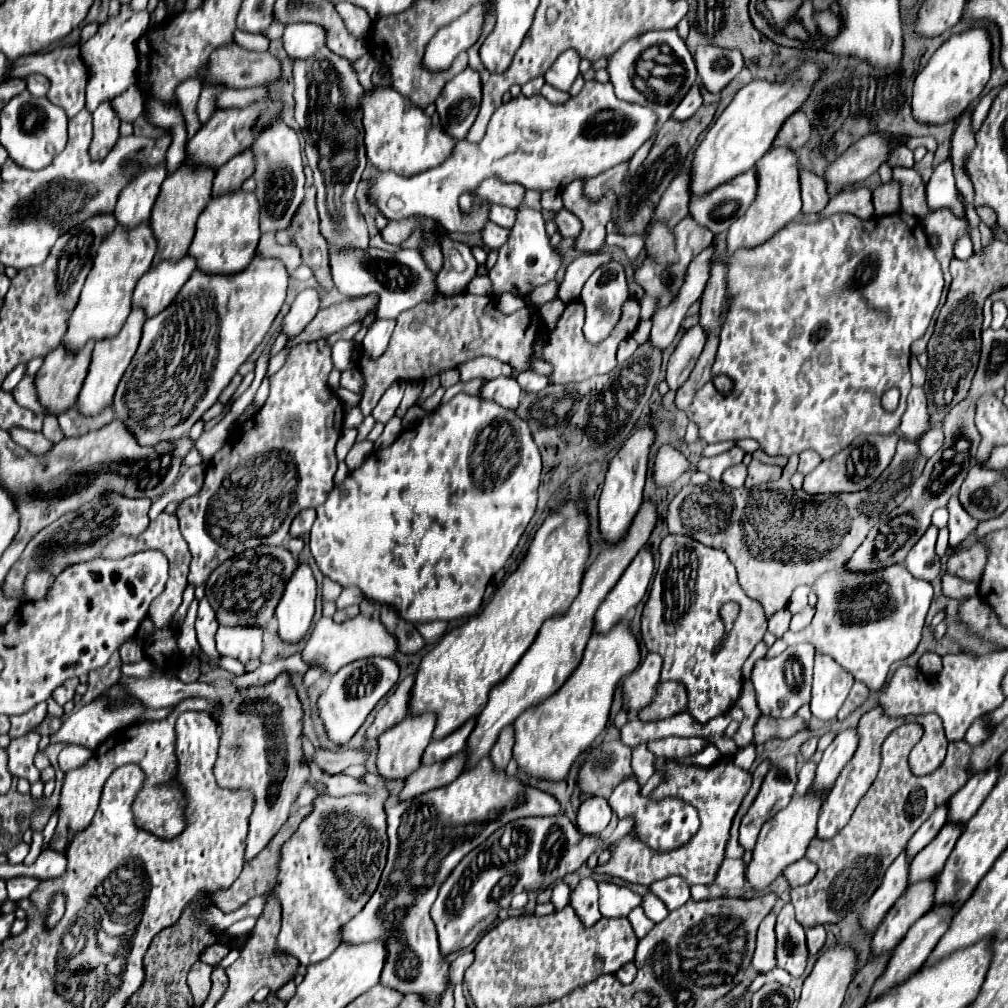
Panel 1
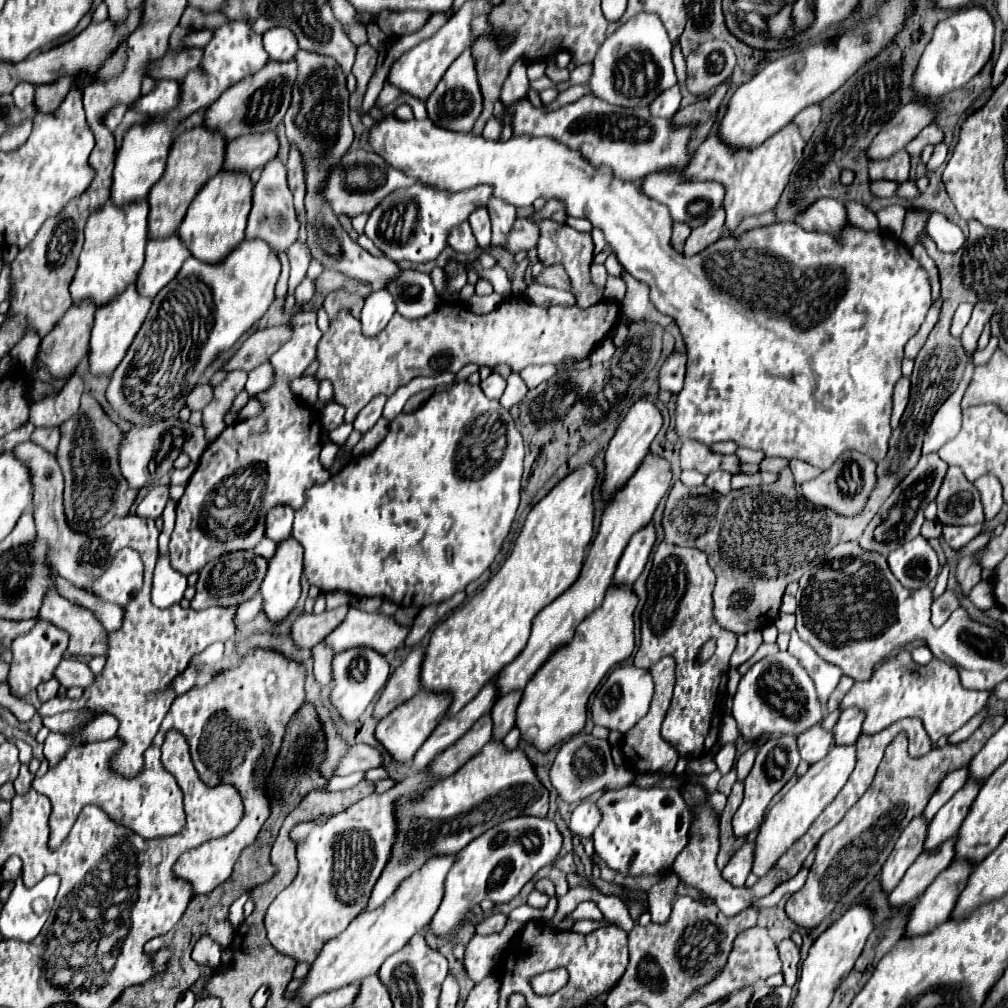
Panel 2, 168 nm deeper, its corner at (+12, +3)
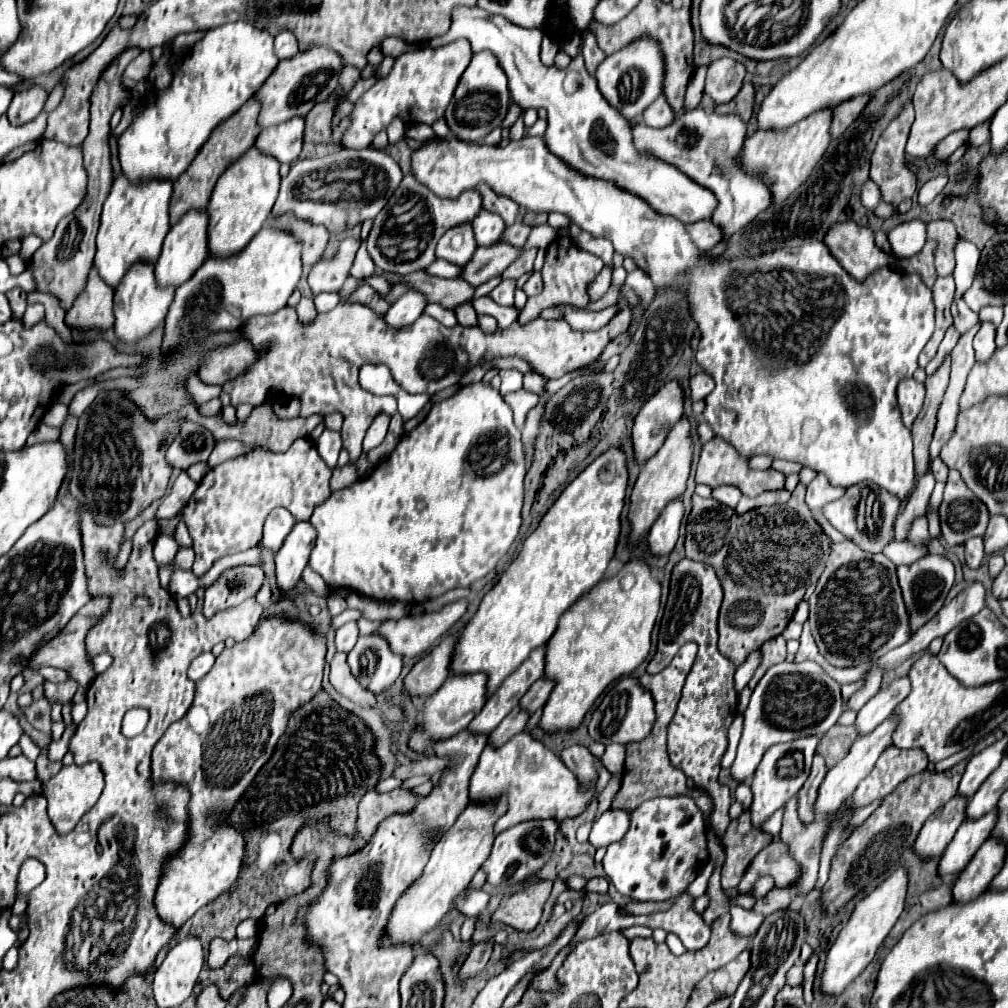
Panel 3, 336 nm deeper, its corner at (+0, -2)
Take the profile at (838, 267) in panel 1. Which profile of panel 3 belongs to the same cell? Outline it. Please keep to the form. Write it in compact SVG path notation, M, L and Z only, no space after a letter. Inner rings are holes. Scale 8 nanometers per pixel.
M523 136L517 142L509 142L507 146L473 146L461 140L431 140L427 142L423 148L413 152L413 176L417 180L421 180L421 184L425 184L431 192L435 192L441 198L455 198L459 196L463 190L475 188L479 182L489 184L495 192L501 192L501 196L511 198L513 202L517 202L519 206L527 208L529 212L563 212L567 216L571 216L571 220L575 224L581 226L581 230L593 234L593 236L605 236L613 242L615 252L619 252L621 256L629 256L635 260L635 264L639 268L643 268L649 278L653 280L655 286L665 286L671 288L675 284L681 284L681 290L685 290L687 300L691 304L691 316L693 320L699 324L701 330L701 342L699 342L699 350L697 350L697 362L699 366L713 376L715 380L715 390L705 398L705 420L709 422L709 426L713 428L715 436L727 440L729 444L733 444L737 448L737 452L745 458L751 458L755 454L769 454L773 458L785 458L785 460L795 460L801 462L803 466L809 466L821 474L825 474L829 478L829 482L833 486L841 486L841 488L849 488L853 484L859 482L871 482L877 484L879 488L885 488L891 496L899 498L899 502L905 502L913 496L915 492L915 466L913 466L913 442L911 442L911 432L901 424L901 412L897 406L897 384L903 378L911 378L913 372L917 370L917 356L923 350L923 346L929 342L931 334L933 334L933 326L935 326L935 306L931 300L931 290L921 282L921 278L917 274L899 274L897 270L891 268L881 268L877 270L873 276L867 278L867 282L859 284L855 282L843 268L841 264L837 264L837 260L831 256L831 252L827 250L827 246L819 240L811 240L809 244L801 246L801 250L797 254L791 254L785 262L767 262L769 254L763 256L753 256L753 258L739 258L733 262L715 262L715 260L703 260L701 252L697 250L697 246L693 246L693 242L689 240L689 234L685 230L685 226L681 226L679 220L675 220L673 216L661 216L657 212L653 212L653 208L649 204L645 204L639 196L633 196L625 190L619 190L613 182L605 182L605 180L597 180L597 178L587 178L583 174L577 174L575 170L571 170L563 160L559 160L557 156L553 156L547 146L545 140L539 138L527 138ZM773 316L783 316L789 320L789 328L793 330L815 330L819 334L819 350L805 362L801 364L799 360L795 360L793 356L769 356L767 352L755 348L753 340L745 334L745 324L779 324L779 320L773 320Z

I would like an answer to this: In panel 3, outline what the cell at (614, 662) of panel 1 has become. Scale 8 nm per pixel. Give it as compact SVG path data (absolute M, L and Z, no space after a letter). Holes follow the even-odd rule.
M629 560L615 576L601 580L589 596L583 596L561 616L561 624L557 626L557 632L553 634L553 640L547 644L547 662L545 662L545 676L555 680L557 686L553 694L549 696L543 718L539 726L547 732L555 730L571 730L583 722L583 716L593 706L597 696L617 678L631 674L649 654L651 648L651 630L655 626L657 614L661 606L661 584L651 574L651 566L643 560Z

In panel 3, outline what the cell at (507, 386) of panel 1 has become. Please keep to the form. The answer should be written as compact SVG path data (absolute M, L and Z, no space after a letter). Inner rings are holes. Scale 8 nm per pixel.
M501 370L499 376L501 376L501 394L523 388L523 374L521 372L517 372L517 370Z

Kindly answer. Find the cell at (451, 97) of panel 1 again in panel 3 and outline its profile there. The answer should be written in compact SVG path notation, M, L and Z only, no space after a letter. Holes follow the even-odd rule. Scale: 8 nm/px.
M483 50L473 54L469 68L465 70L465 76L461 76L459 86L453 94L453 100L445 112L445 120L457 138L465 142L475 142L479 138L485 138L491 130L501 126L507 106L509 106L509 86L507 86L507 76L503 68L499 66L497 58L493 52Z

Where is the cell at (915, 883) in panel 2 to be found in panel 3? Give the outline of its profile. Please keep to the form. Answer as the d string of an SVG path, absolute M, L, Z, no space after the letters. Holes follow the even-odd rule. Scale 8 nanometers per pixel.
M991 810L977 820L965 820L939 862L939 876L959 874L969 864L979 846L991 836L995 822L997 822L997 810Z

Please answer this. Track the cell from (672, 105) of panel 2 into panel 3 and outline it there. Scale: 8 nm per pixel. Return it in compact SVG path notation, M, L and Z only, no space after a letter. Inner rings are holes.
M659 96L649 108L647 112L643 114L643 122L649 124L651 128L663 128L667 126L669 122L673 122L673 112L667 104L667 100L663 96Z

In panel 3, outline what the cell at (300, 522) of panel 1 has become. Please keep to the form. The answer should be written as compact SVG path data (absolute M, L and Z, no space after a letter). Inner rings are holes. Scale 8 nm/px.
M275 508L269 516L267 516L267 522L263 526L263 538L261 538L261 544L271 550L271 552L277 552L283 544L283 540L287 538L287 534L291 532L293 528L293 522L297 522L289 510L285 508Z

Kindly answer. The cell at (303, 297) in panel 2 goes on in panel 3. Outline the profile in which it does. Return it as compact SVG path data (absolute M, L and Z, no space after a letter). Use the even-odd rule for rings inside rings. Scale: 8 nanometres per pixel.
M345 238L339 244L339 250L331 260L321 260L309 272L309 286L313 294L321 292L337 292L349 276L349 268L359 250L361 242L355 238Z

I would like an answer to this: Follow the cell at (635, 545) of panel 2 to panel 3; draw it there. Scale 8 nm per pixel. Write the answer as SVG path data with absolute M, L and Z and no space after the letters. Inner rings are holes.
M671 500L649 532L649 548L653 554L669 554L679 538L679 526L685 514L683 500Z

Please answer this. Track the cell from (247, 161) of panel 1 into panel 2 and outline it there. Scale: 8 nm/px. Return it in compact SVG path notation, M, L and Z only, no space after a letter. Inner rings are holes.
M275 131L259 135L243 135L227 143L223 171L251 173L257 167L263 167L271 157L277 155L279 141Z

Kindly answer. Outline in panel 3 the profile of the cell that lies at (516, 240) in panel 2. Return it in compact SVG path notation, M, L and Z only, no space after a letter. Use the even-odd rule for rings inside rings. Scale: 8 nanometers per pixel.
M493 244L487 248L477 248L469 264L463 266L461 278L469 282L473 288L481 286L483 282L501 276L503 270L521 256L519 248L513 248L509 244Z

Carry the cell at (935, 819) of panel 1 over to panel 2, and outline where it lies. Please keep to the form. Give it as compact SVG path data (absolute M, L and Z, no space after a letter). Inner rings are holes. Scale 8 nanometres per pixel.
M963 767L963 769L953 771L951 775L947 775L947 777L939 783L937 791L933 793L933 797L929 799L929 803L927 803L925 811L923 811L925 821L931 821L931 819L935 817L935 813L953 797L953 793L957 793L957 791L963 787L963 783L967 781L967 775L969 775L969 773L967 773L967 767Z

